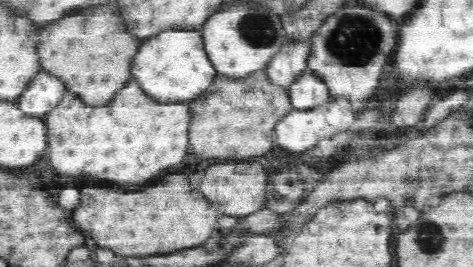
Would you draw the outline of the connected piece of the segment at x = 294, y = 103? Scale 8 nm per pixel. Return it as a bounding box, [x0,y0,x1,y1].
[287,70,330,109]

